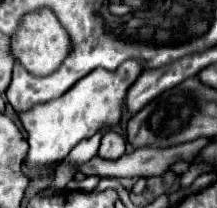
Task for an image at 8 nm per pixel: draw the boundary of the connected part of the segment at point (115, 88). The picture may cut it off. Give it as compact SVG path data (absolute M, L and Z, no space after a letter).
M126 60L124 64L118 66L118 70L112 70L112 72L98 68L98 70L92 70L86 78L82 78L82 82L76 82L62 98L56 98L56 100L50 100L44 104L36 104L30 110L26 110L24 114L16 112L24 130L26 130L27 142L30 144L28 160L38 166L46 166L46 164L64 160L80 140L94 136L104 126L116 126L122 120L122 106L124 106L126 92L130 88L130 84L134 84L136 78L142 74L142 70L144 70L142 60Z

